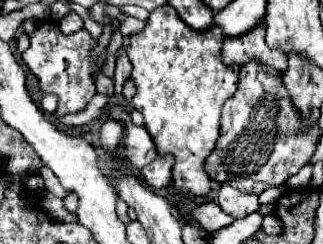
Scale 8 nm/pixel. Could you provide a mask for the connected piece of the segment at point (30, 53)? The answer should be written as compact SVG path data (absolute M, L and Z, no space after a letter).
M43 21L33 33L31 33L31 45L21 55L25 65L37 75L41 91L43 93L55 93L59 97L59 105L55 115L65 117L69 113L79 113L87 107L89 99L97 93L95 81L91 77L93 63L89 59L89 51L95 47L95 41L89 37L85 29L63 35L55 21Z

